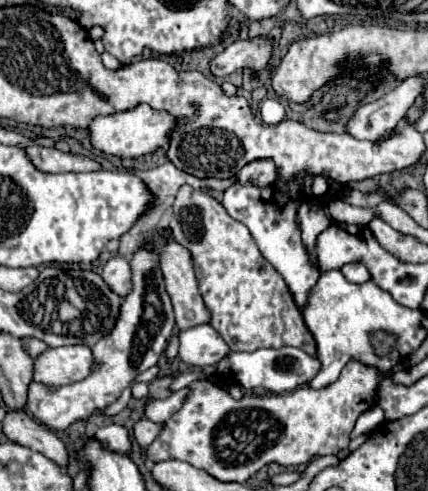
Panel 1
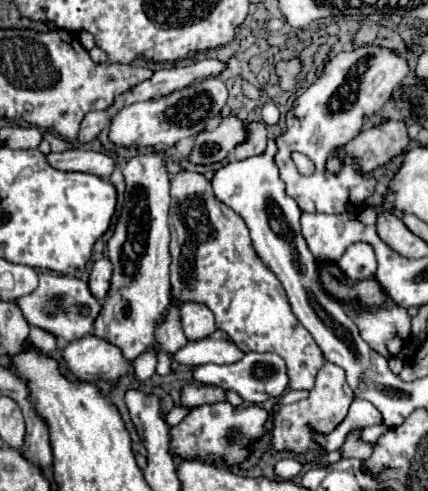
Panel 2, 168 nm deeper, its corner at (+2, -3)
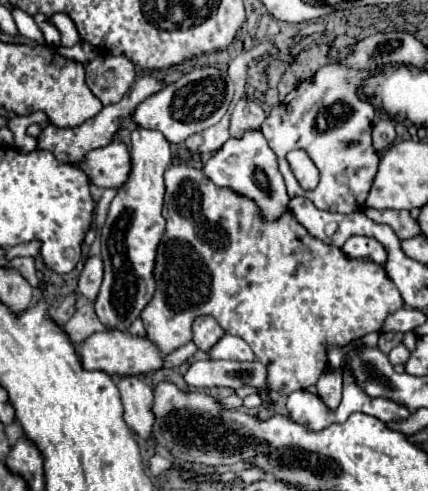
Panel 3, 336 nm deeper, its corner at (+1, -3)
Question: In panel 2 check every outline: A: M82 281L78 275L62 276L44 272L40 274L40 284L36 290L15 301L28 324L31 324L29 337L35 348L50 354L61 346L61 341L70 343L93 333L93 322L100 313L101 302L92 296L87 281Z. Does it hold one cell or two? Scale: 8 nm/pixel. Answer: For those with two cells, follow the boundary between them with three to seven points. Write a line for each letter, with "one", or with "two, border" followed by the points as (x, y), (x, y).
A: two, border (31, 326), (37, 325), (49, 331), (60, 341)

